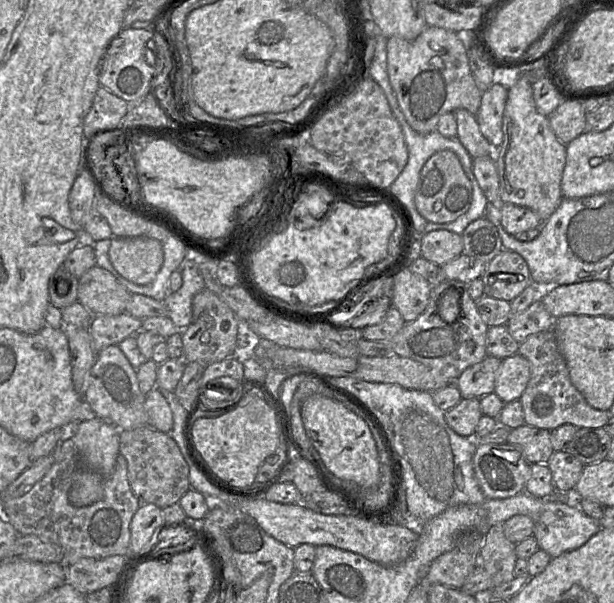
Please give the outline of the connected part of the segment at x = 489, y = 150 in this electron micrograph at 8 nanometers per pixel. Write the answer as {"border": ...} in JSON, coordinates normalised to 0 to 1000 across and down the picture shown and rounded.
{"border":[[[748,179],[739,186],[744,204],[744,227],[769,262],[798,259],[808,269],[813,260],[811,244],[801,240],[785,224],[774,191]]]}

